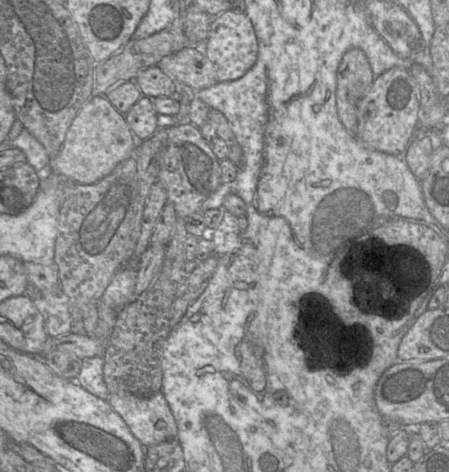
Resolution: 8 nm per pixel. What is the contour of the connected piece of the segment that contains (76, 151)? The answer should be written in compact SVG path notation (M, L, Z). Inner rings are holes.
M92 96L73 118L62 147L50 160L47 171L76 183L94 184L109 175L120 162L133 155L135 148L136 139L125 115L117 111L105 96Z

